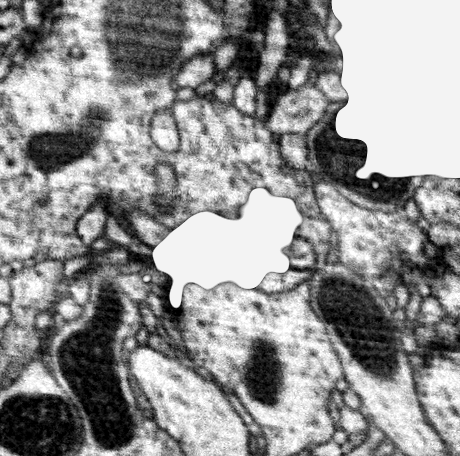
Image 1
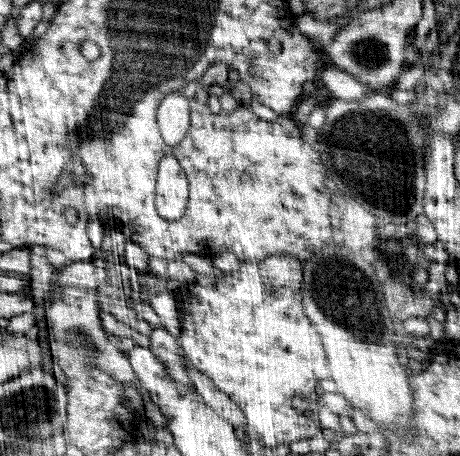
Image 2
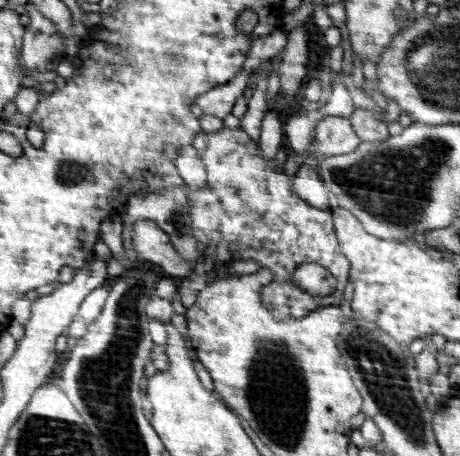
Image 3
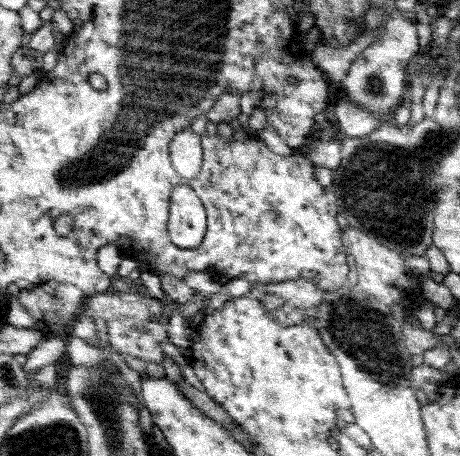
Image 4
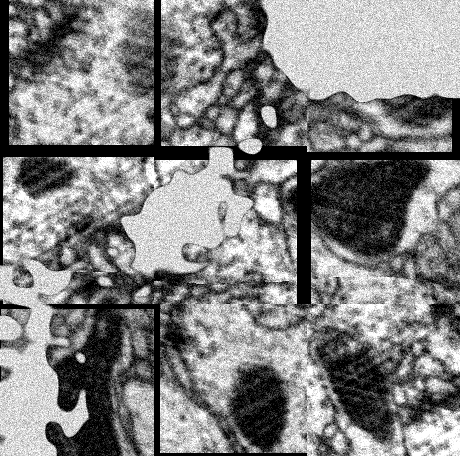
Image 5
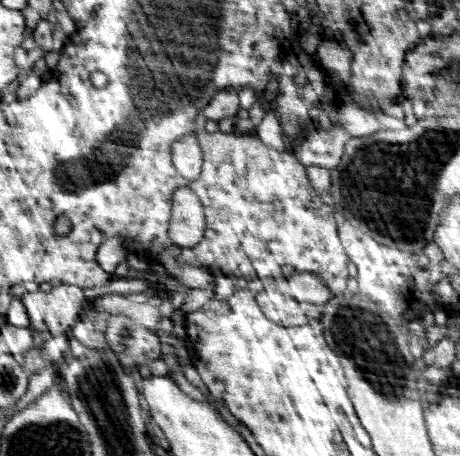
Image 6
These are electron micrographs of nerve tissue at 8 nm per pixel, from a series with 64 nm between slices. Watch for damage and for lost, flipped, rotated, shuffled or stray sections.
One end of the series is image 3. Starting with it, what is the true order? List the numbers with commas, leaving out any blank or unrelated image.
3, 5, 1, 6, 4, 2

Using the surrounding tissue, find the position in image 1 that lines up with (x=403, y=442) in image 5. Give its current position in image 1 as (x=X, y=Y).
(x=417, y=390)

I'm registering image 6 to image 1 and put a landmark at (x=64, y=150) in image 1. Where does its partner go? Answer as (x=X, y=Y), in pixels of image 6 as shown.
(x=87, y=175)

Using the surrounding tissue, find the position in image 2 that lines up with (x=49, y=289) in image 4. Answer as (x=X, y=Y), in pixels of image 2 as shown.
(x=35, y=255)

